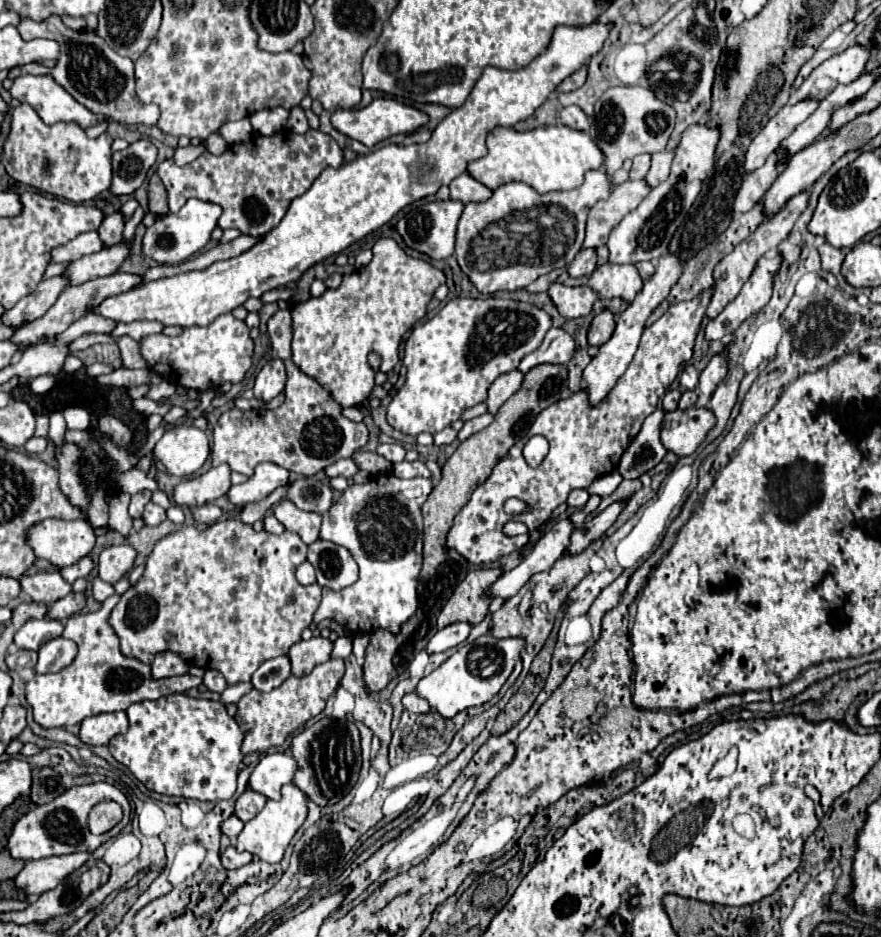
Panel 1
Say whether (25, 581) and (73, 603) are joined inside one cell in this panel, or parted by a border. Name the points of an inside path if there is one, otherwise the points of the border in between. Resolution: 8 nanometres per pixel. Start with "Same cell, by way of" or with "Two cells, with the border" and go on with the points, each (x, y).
Two cells, with the border (47, 605), (53, 604), (56, 600), (60, 600), (60, 598), (64, 598), (64, 596), (73, 592)

